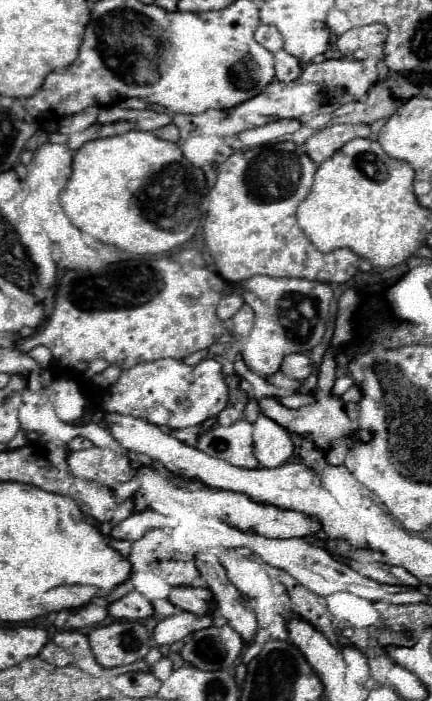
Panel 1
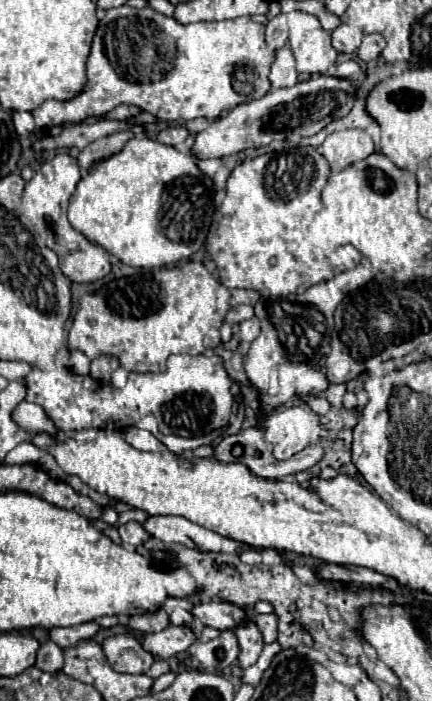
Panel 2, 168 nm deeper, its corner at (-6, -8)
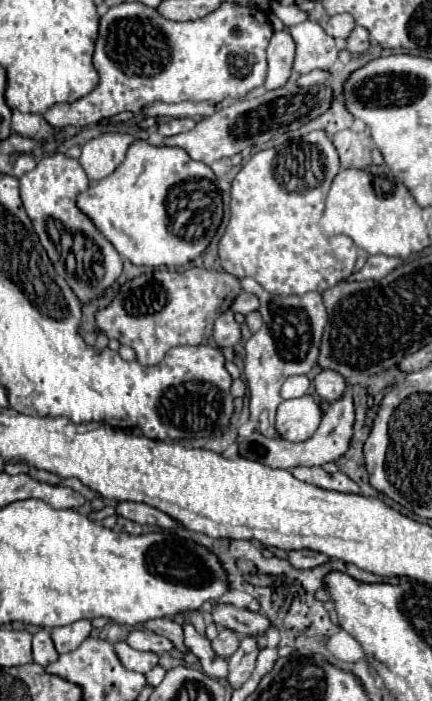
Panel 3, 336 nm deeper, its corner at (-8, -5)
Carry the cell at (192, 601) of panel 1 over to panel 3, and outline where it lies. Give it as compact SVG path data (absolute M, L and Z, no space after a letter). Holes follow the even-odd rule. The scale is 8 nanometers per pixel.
M216 603L212 607L212 619L216 625L232 629L242 637L248 635L256 637L258 633L264 633L270 627L270 621L262 613L254 613L250 609L238 609L226 603Z

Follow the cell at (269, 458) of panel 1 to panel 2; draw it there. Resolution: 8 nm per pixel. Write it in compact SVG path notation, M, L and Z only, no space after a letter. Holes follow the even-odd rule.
M286 406L262 418L264 436L274 446L274 456L286 460L310 444L312 416L304 406Z

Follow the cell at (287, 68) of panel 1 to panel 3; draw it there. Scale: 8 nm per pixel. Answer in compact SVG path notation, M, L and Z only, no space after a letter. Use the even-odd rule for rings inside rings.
M276 31L268 45L268 79L266 89L278 89L288 83L294 63L294 41L288 31Z

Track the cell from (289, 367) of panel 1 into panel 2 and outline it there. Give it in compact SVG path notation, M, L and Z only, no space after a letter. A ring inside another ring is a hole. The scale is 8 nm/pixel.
M308 370L302 378L298 378L298 386L296 386L300 394L314 394L314 396L320 396L326 388L328 388L328 380L318 370Z

